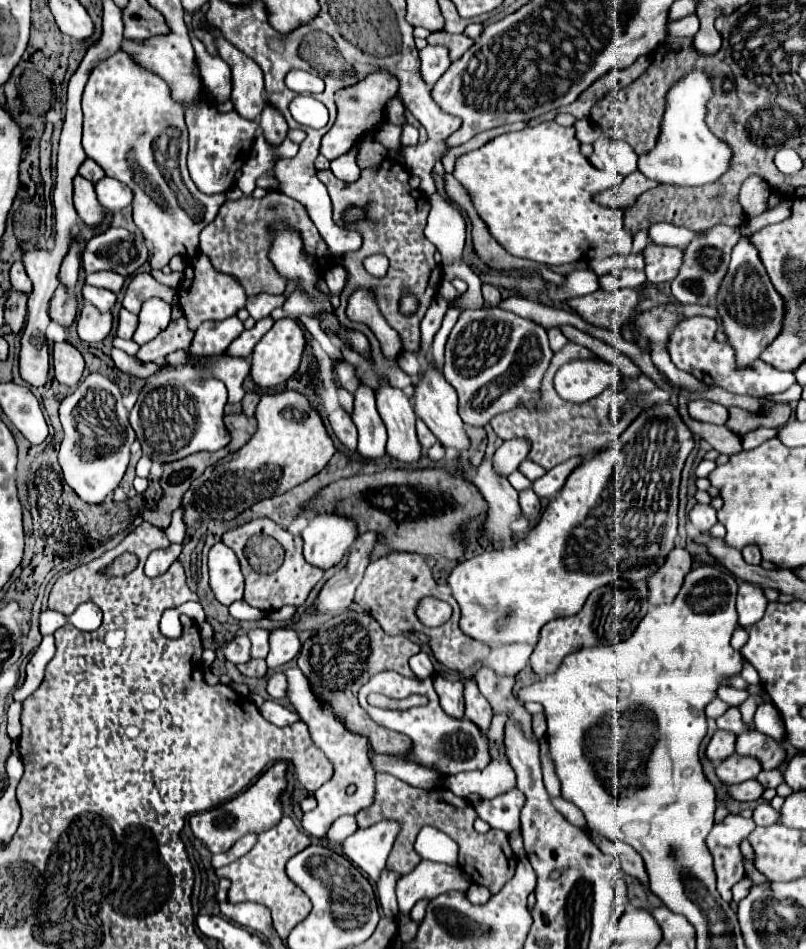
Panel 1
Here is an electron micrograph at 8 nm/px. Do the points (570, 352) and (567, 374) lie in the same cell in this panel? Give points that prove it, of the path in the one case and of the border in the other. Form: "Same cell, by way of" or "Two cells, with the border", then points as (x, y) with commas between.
Two cells, with the border (596, 397), (580, 404), (566, 401), (558, 395), (553, 382), (558, 369), (570, 361), (600, 359)

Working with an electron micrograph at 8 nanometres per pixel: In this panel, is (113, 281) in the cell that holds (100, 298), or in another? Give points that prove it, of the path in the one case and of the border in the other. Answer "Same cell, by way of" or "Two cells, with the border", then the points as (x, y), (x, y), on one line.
Two cells, with the border (86, 284), (94, 287), (109, 289), (110, 291), (113, 291), (117, 294)

